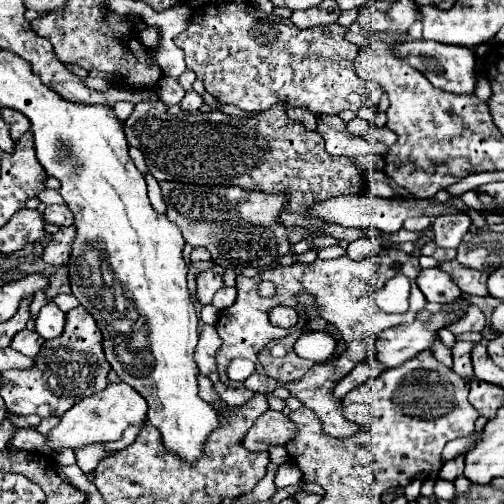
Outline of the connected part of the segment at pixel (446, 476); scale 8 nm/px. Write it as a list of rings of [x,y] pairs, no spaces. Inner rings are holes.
[[[458,456],[456,460],[450,460],[442,466],[442,470],[438,472],[438,478],[440,480],[448,480],[448,482],[454,482],[456,476],[460,476],[464,470],[464,456]]]

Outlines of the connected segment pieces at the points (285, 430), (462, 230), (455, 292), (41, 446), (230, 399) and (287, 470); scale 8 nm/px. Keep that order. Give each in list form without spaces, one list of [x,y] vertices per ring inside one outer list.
[[[266,410],[256,418],[256,424],[246,432],[242,446],[246,450],[268,450],[268,446],[284,446],[296,434],[296,426],[282,412]]]
[[[464,214],[454,216],[438,216],[432,222],[434,242],[440,248],[458,248],[464,234],[470,230],[470,218]]]
[[[430,268],[430,270],[420,270],[418,274],[418,286],[424,292],[424,296],[439,296],[436,302],[428,300],[428,302],[447,304],[461,297],[461,290],[452,281],[452,278],[438,270],[438,268]]]
[[[20,428],[14,432],[12,446],[28,452],[48,452],[48,442],[44,440],[44,434],[40,434],[34,428]]]
[[[228,388],[220,396],[224,402],[228,402],[228,406],[238,406],[238,402],[250,402],[254,398],[254,392],[248,392],[242,388]]]
[[[294,460],[284,462],[284,464],[278,468],[278,472],[276,472],[276,486],[278,486],[278,488],[298,484],[300,480],[302,480],[302,472],[300,472],[300,468],[296,468],[296,462],[294,462]]]

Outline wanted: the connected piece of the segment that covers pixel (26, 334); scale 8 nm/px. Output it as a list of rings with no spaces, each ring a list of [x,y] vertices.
[[[20,330],[14,338],[12,338],[12,344],[10,348],[14,348],[16,352],[24,354],[24,356],[30,356],[34,358],[38,352],[40,352],[40,346],[44,344],[44,338],[38,336],[36,332],[32,330]]]

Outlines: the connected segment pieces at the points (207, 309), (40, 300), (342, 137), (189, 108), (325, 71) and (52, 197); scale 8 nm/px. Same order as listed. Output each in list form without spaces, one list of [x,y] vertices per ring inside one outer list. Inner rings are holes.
[[[212,304],[205,305],[201,309],[201,319],[203,320],[204,323],[210,325],[216,324],[219,315],[220,311]]]
[[[39,290],[34,294],[34,298],[32,303],[29,307],[30,315],[33,320],[37,318],[38,312],[40,311],[41,307],[49,303],[49,299],[45,295],[45,290]]]
[[[318,116],[318,132],[326,142],[326,150],[334,156],[362,156],[362,154],[380,154],[388,152],[384,142],[370,142],[364,136],[356,136],[348,132],[346,122],[340,116]]]
[[[186,92],[186,96],[180,102],[180,108],[186,110],[186,112],[196,112],[196,110],[200,110],[202,102],[204,100],[202,100],[202,96],[198,92]]]
[[[208,2],[192,12],[188,28],[174,42],[184,50],[188,70],[224,104],[234,104],[244,112],[262,112],[286,100],[292,108],[306,106],[314,114],[340,114],[342,110],[358,112],[370,92],[368,82],[356,76],[354,60],[360,48],[346,40],[346,32],[348,28],[340,24],[300,30],[290,20],[260,12],[252,2]]]
[[[44,188],[44,190],[38,194],[38,198],[40,198],[40,202],[44,202],[44,204],[62,204],[62,202],[64,202],[62,196],[60,196],[60,192],[58,192],[58,190],[52,190],[52,188]]]

